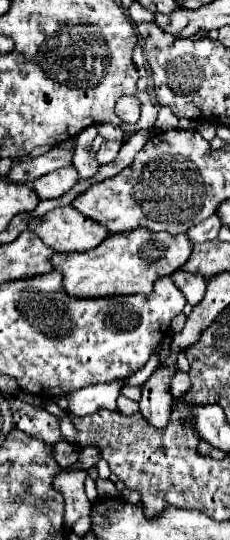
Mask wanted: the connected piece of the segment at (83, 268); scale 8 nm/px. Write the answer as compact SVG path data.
M138 227L126 233L112 233L104 243L92 251L80 253L54 253L52 265L64 275L64 289L74 297L110 297L150 293L156 279L176 273L192 255L192 241L186 235L152 233L146 227Z

